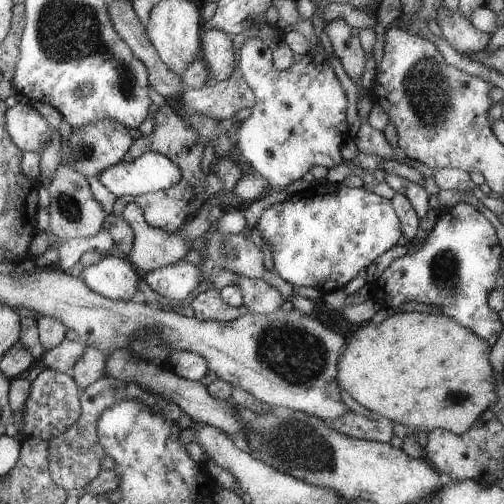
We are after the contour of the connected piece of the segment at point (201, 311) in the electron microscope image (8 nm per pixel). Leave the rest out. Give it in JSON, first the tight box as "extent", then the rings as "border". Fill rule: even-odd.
{"extent":[192,289,242,322],"border":[[[210,289],[198,294],[192,304],[194,317],[202,322],[214,320],[216,322],[234,321],[240,317],[242,310],[228,306],[220,298],[220,289]]]}

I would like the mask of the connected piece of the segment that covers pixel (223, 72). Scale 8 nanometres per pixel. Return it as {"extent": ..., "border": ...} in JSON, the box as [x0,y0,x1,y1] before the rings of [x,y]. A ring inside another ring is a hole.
{"extent":[202,28,237,81],"border":[[[207,28],[202,34],[202,60],[209,67],[211,76],[218,81],[233,77],[234,70],[237,70],[232,40],[226,32],[213,28]]]}

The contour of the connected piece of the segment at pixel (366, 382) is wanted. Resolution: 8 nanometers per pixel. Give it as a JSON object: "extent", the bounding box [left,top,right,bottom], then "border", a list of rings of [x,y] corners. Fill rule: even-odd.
{"extent":[337,311,498,435],"border":[[[399,311],[380,324],[366,323],[351,335],[337,363],[337,384],[373,414],[400,423],[415,434],[435,429],[456,435],[466,433],[498,402],[496,372],[490,362],[491,347],[451,317]]]}

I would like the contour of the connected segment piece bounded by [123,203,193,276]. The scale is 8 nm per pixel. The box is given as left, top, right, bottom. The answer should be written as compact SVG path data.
M126 204L124 218L133 228L133 243L130 253L123 257L141 276L158 268L184 262L184 258L193 249L193 242L184 238L180 229L174 234L168 234L164 230L149 226L138 204Z

